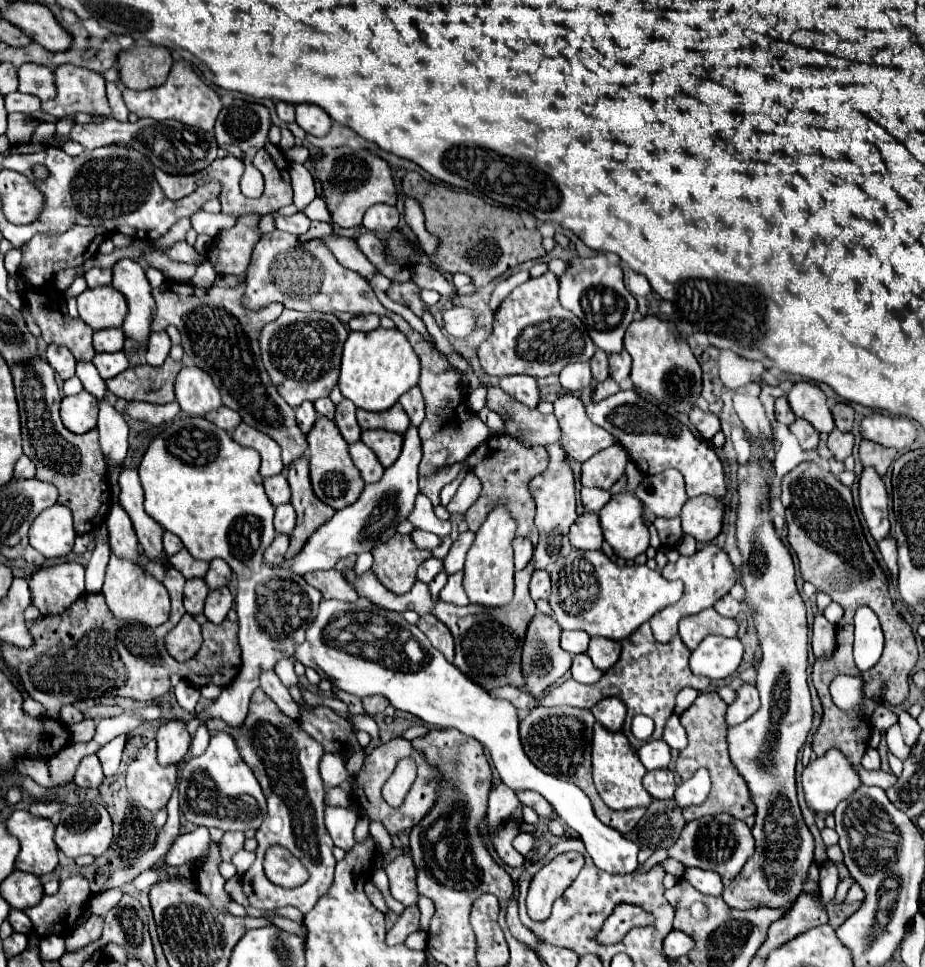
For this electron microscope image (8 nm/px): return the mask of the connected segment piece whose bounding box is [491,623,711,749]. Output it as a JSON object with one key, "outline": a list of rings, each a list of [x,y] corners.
{"outline":[[[649,623],[641,625],[641,629],[637,629],[637,633],[631,633],[625,641],[621,641],[621,645],[623,645],[623,651],[621,651],[619,661],[609,671],[605,671],[603,677],[593,685],[583,685],[583,683],[577,683],[575,679],[567,679],[563,685],[555,687],[543,699],[533,699],[529,693],[517,689],[517,687],[501,687],[501,689],[491,691],[491,695],[497,697],[497,699],[507,699],[517,709],[527,709],[527,711],[537,707],[537,705],[543,705],[543,707],[573,705],[573,707],[581,707],[581,709],[591,709],[595,703],[599,703],[605,697],[619,697],[627,705],[625,735],[627,735],[629,743],[635,749],[639,749],[639,747],[645,745],[645,741],[639,741],[631,733],[631,721],[633,721],[635,715],[651,717],[655,721],[655,731],[649,739],[661,739],[665,723],[673,715],[673,705],[675,705],[677,693],[683,687],[693,687],[699,693],[703,693],[711,685],[711,679],[709,677],[697,677],[697,675],[691,673],[691,669],[689,669],[691,651],[685,647],[685,643],[679,637],[675,637],[671,643],[665,643],[665,645],[657,643],[653,639]]]}

